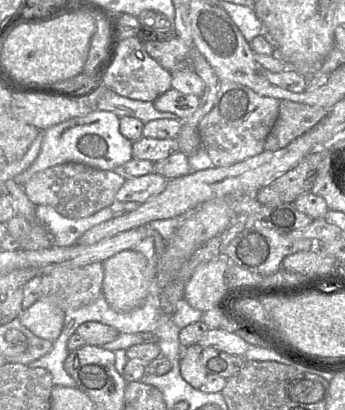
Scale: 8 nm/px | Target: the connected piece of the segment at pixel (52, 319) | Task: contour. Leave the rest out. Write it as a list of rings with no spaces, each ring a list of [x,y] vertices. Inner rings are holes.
[[[39,299],[18,318],[34,335],[53,343],[62,332],[65,315],[66,312],[52,299]]]

